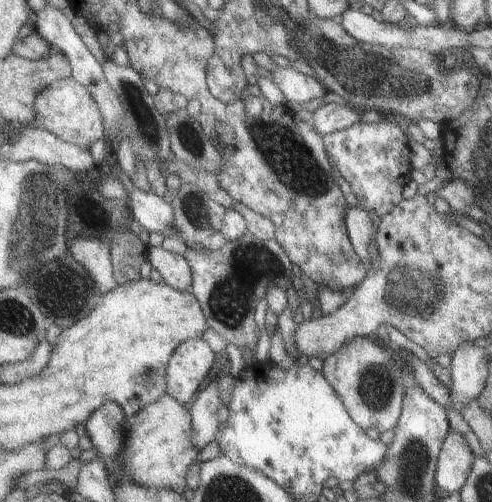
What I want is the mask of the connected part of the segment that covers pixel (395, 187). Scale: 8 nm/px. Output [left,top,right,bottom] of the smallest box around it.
[324,122,411,216]

